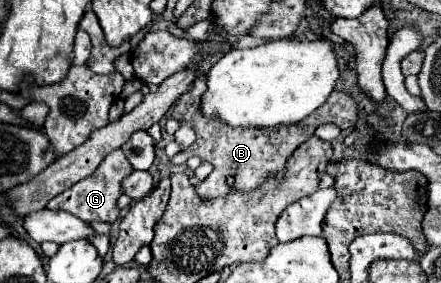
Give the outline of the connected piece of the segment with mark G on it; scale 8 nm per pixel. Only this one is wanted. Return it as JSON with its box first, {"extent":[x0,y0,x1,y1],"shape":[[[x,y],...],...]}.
{"extent":[48,149,132,223],"shape":[[[114,149],[112,153],[108,153],[104,157],[104,161],[100,163],[100,167],[96,169],[96,173],[92,177],[86,177],[82,181],[78,181],[74,187],[62,191],[60,195],[56,195],[54,199],[48,201],[48,209],[56,211],[56,209],[62,209],[62,211],[68,211],[72,215],[76,215],[78,219],[90,223],[90,221],[106,221],[106,223],[114,223],[120,215],[120,209],[116,207],[116,201],[118,197],[122,195],[122,189],[120,189],[120,181],[132,173],[132,167],[126,159],[126,155],[122,155],[122,149]]]}

